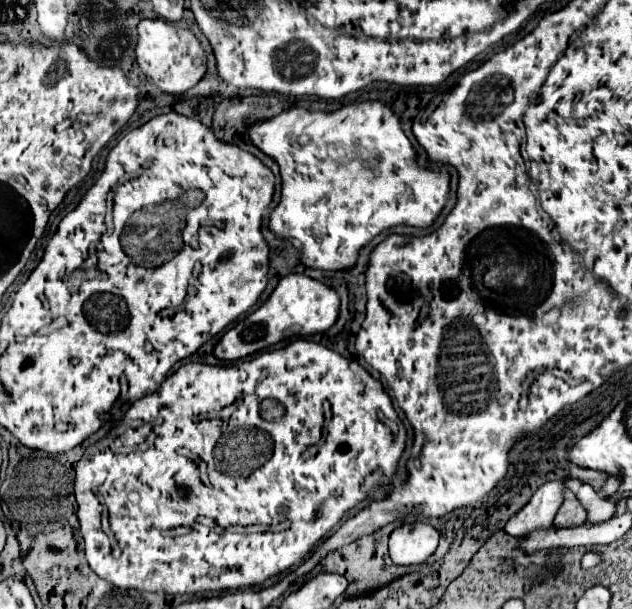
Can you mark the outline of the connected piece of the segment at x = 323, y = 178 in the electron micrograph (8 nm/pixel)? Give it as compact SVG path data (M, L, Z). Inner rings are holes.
M360 102L353 106L341 106L333 114L321 114L321 112L305 112L304 108L294 106L290 110L283 111L283 114L265 120L265 122L255 122L249 126L249 136L253 144L263 150L267 156L271 156L279 168L281 168L281 178L283 178L283 192L281 192L281 204L271 212L269 218L269 228L281 236L281 238L297 238L301 242L301 262L311 268L321 268L321 270L343 270L351 268L357 262L357 254L361 246L365 246L369 240L373 240L379 232L397 226L397 224L411 224L411 226L429 226L441 212L441 208L447 202L447 192L449 192L449 174L439 172L439 170L429 170L417 164L417 154L407 140L407 136L401 130L399 118L391 112L391 108L383 102Z

